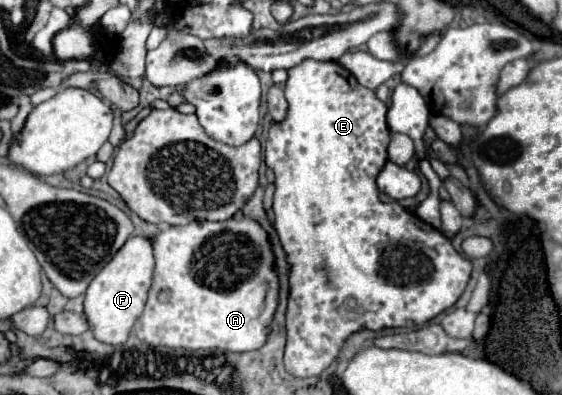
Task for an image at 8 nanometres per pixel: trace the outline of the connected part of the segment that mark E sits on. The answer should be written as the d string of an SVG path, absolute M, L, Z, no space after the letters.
M307 60L301 62L299 66L289 70L289 78L285 82L285 98L289 102L289 112L287 118L279 124L273 124L269 134L267 134L267 144L265 144L265 164L275 172L275 196L273 196L273 228L277 230L277 236L281 240L283 252L287 254L287 262L291 266L289 270L289 300L287 300L287 314L285 314L285 328L287 328L287 346L285 346L285 370L291 376L297 378L309 378L309 376L319 376L323 370L327 370L339 356L345 340L359 332L359 330L385 330L385 328L411 328L411 326L421 326L453 306L457 298L463 294L467 280L471 276L471 262L457 254L451 240L439 232L433 230L427 222L423 222L419 216L407 212L398 201L381 202L379 192L375 186L375 176L387 162L387 144L391 140L391 130L387 126L385 114L387 114L387 104L377 100L373 90L367 90L361 86L349 70L339 66L337 62L317 62L317 60Z

